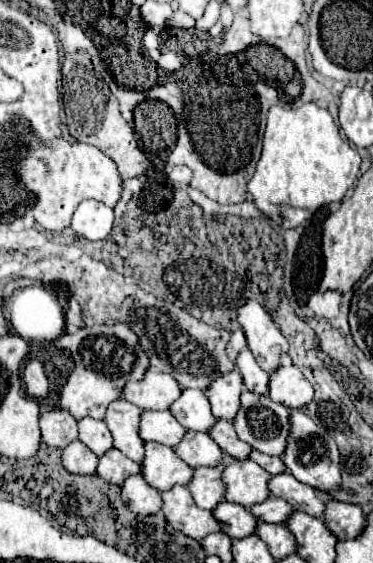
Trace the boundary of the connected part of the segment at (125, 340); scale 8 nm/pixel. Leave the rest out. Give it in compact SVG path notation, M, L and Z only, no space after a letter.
M127 324L81 328L75 334L65 332L53 344L57 350L69 352L75 362L73 370L67 374L65 384L59 390L59 406L77 420L85 416L101 420L107 404L121 396L121 388L131 380L143 378L147 370L147 356L143 354L135 334L131 334Z

